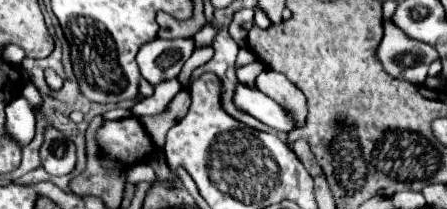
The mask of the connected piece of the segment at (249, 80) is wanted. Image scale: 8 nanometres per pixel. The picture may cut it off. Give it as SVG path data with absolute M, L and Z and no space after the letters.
M254 61L254 63L250 63L250 65L246 65L246 67L240 67L236 73L238 73L238 79L246 85L246 87L250 87L250 89L256 89L256 83L254 83L254 79L260 75L264 71L264 65L260 65L258 61Z

